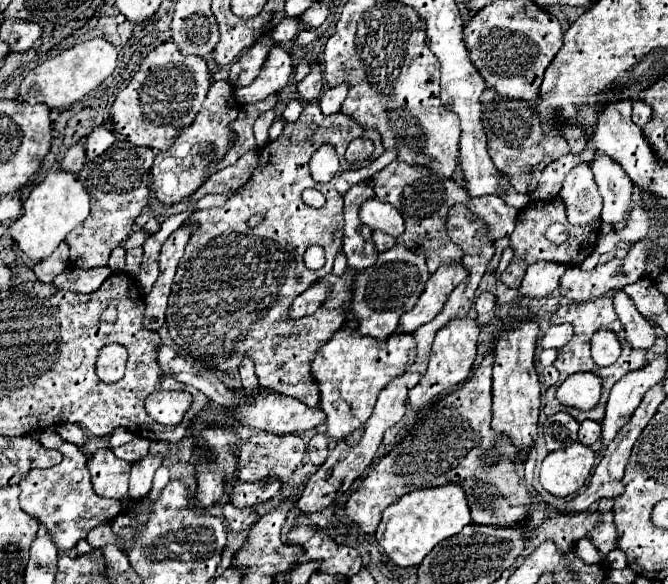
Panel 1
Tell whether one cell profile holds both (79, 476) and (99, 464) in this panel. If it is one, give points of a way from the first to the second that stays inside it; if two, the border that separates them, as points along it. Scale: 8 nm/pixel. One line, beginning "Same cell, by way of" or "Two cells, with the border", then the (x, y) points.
Two cells, with the border (89, 459), (87, 462), (87, 468), (89, 469), (91, 475), (93, 490), (99, 496), (121, 501)

